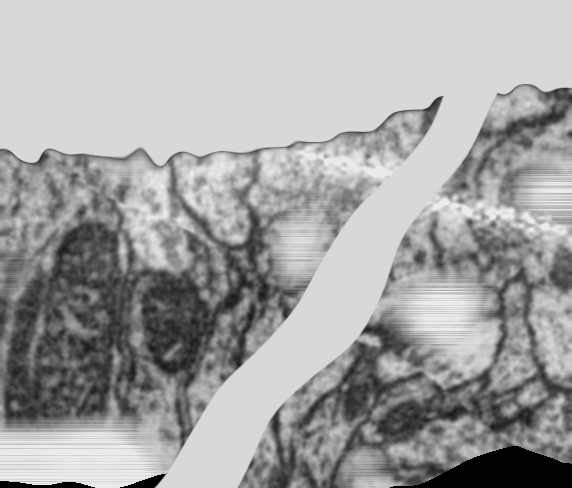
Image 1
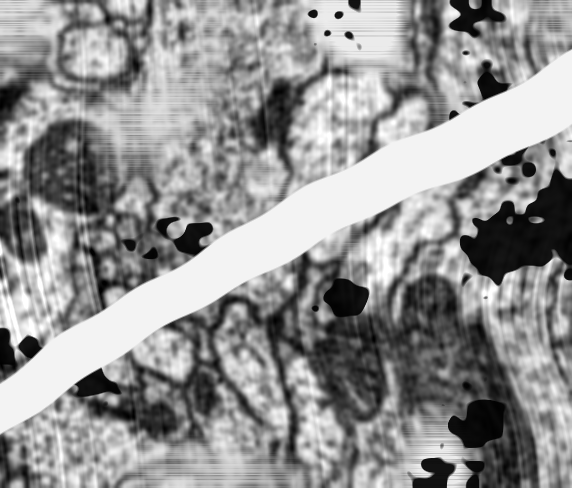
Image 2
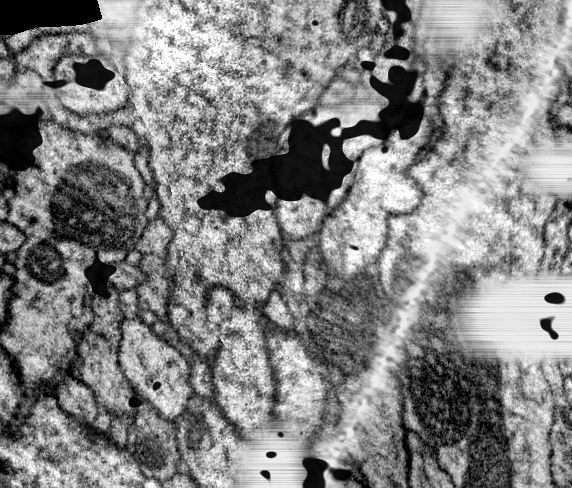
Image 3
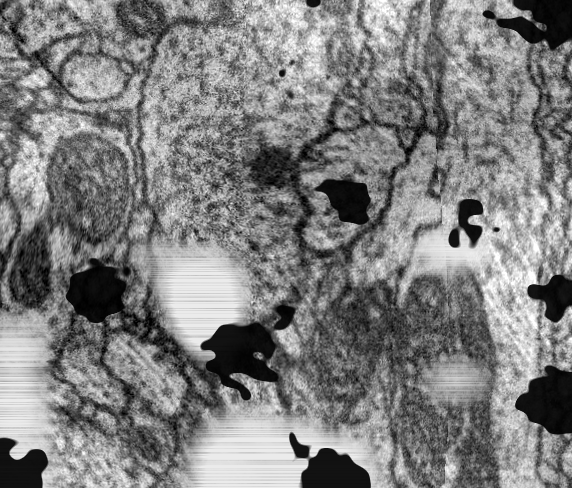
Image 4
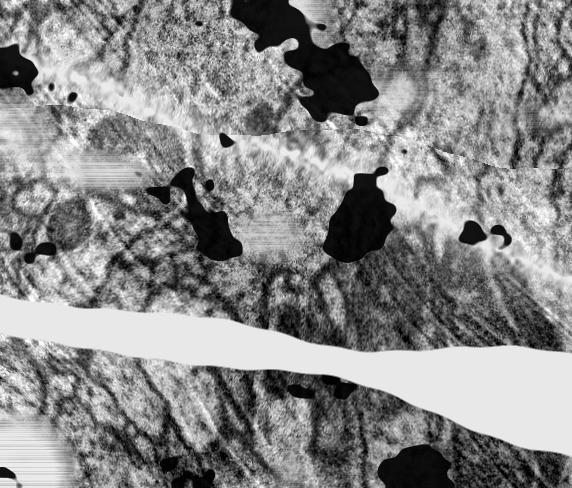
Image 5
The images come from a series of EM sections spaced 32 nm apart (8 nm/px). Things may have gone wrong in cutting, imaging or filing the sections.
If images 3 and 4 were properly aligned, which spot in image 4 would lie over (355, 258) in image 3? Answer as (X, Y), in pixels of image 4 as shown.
(378, 276)

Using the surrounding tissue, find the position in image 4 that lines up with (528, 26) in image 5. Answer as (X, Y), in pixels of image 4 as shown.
(534, 67)

